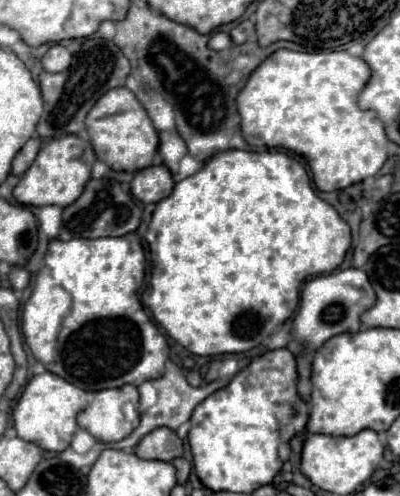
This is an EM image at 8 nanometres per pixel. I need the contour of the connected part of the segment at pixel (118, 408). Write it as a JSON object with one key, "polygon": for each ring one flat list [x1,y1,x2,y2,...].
{"polygon":[[132,384,112,390,98,390,86,410,78,416,78,426,88,430,100,442,118,442,126,438,136,422,130,422,124,414,126,406,138,410,138,390]]}

